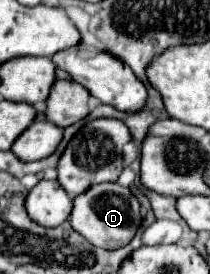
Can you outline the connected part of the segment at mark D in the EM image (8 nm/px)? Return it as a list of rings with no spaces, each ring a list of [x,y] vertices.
[[[97,184],[97,186],[91,186],[85,194],[79,194],[75,198],[69,222],[93,246],[99,246],[105,250],[117,250],[127,246],[133,240],[139,228],[139,214],[141,214],[141,204],[127,186]]]

